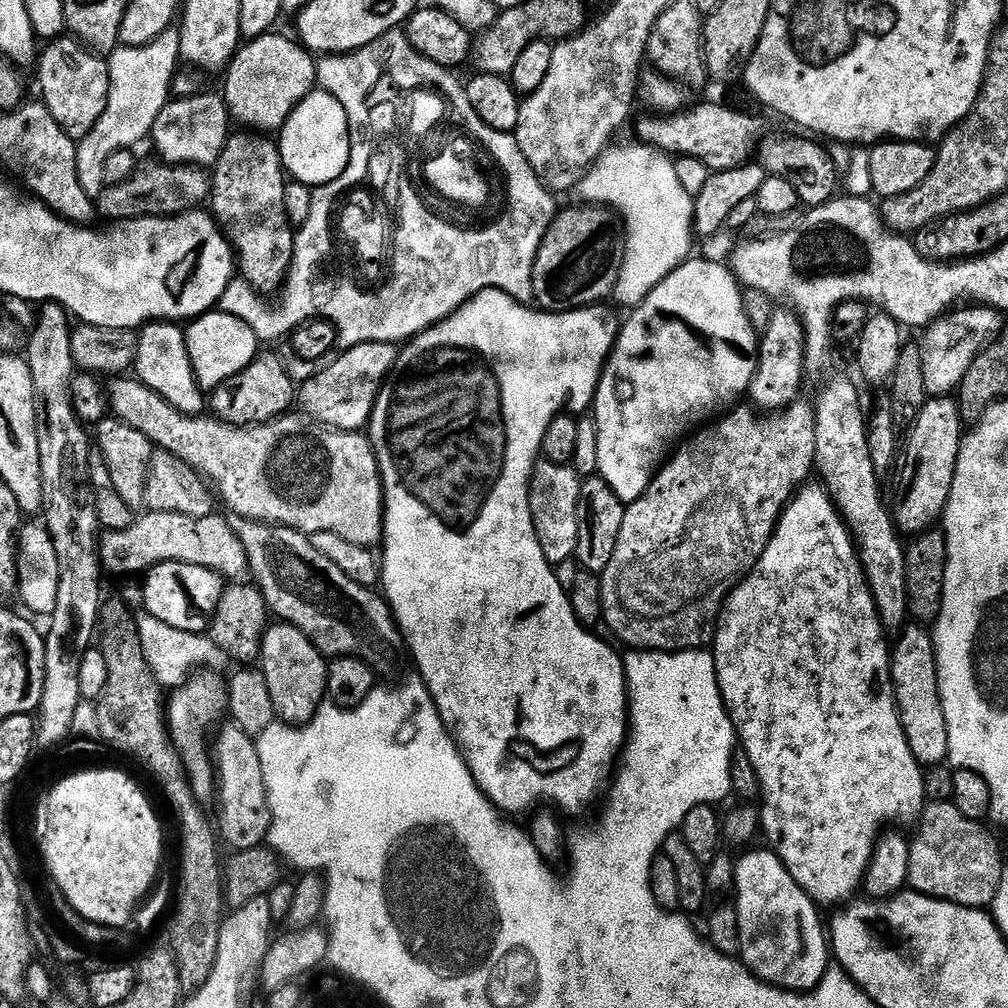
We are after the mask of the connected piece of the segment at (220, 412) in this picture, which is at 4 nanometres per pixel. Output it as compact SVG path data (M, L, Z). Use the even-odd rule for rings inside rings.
M257 355L250 366L234 374L234 378L230 378L211 393L211 411L227 424L265 424L267 420L276 420L291 409L288 407L291 406L292 399L295 396L297 398L298 384L288 373L287 363L276 356L264 355Z

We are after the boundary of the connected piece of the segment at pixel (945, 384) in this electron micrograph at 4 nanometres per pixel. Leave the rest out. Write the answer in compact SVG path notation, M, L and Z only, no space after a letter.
M964 306L952 310L943 318L929 324L924 336L923 376L925 387L932 396L946 396L955 393L970 366L984 352L985 348L1001 335L1001 313L987 306Z

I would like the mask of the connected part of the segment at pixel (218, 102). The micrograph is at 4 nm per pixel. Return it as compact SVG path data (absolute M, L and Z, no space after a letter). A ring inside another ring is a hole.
M197 94L183 98L169 99L168 105L158 114L154 126L150 129L151 143L156 143L155 154L161 161L173 165L199 165L212 166L219 160L222 150L228 142L230 135L230 113L223 95L204 96Z

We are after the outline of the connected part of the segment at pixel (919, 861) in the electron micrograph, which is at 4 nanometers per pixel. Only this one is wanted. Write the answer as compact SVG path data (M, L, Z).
M950 800L937 801L929 807L928 816L922 830L911 841L911 866L909 885L913 891L923 892L939 900L948 900L956 904L964 904L971 908L988 908L999 899L1000 889L1005 885L1004 874L1006 864L1004 854L997 838L978 820L970 815L962 806Z

